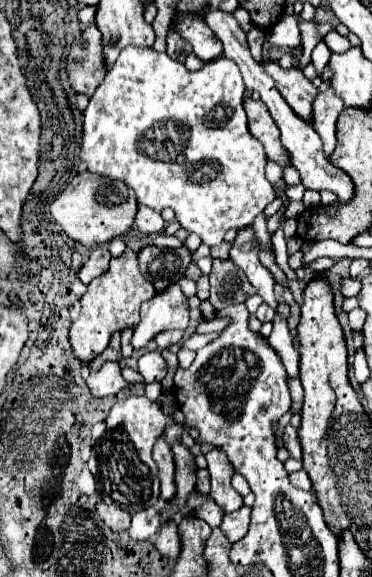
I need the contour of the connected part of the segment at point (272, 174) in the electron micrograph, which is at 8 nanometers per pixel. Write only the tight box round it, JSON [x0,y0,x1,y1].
[265,161,285,187]

